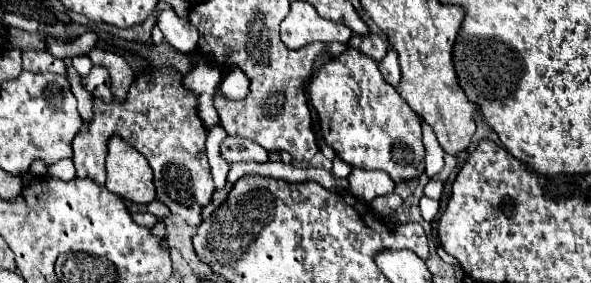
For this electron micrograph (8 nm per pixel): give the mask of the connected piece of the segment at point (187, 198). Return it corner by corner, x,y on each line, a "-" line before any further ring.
148,67
144,73
140,73
128,93
126,101
112,99
110,103
104,103
102,99
94,97
94,117
90,123
84,123
74,137
74,167
76,167
76,177
90,177
98,185
104,185
106,181
106,169
104,169
104,159
108,153
108,139
112,135
122,137
126,143
136,147
150,163
154,171
154,185
156,185
156,195
158,199
170,207
174,215
180,215
188,225
196,227
200,223
200,211
206,203
210,203
210,197
214,193
214,181
210,177
210,165
206,157
206,127
202,125
202,119
198,117
196,109
196,95
192,95
184,85
182,85
182,75
174,67

